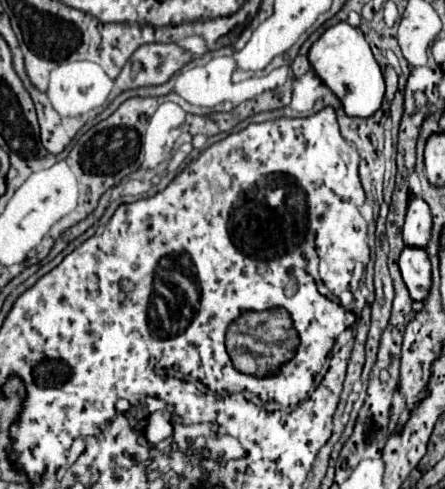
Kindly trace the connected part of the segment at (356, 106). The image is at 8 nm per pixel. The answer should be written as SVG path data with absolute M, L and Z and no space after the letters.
M340 21L326 29L324 35L310 47L308 61L324 85L342 101L348 117L370 117L380 109L384 99L384 77L358 27Z

